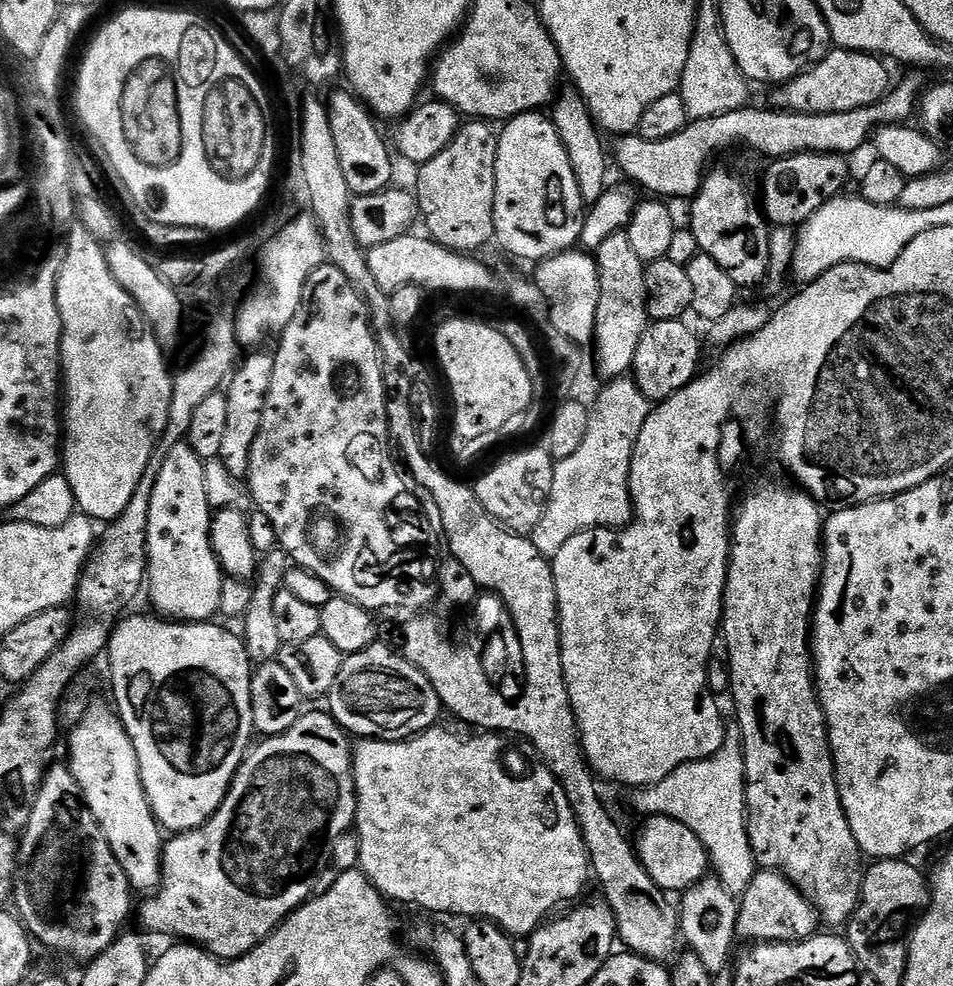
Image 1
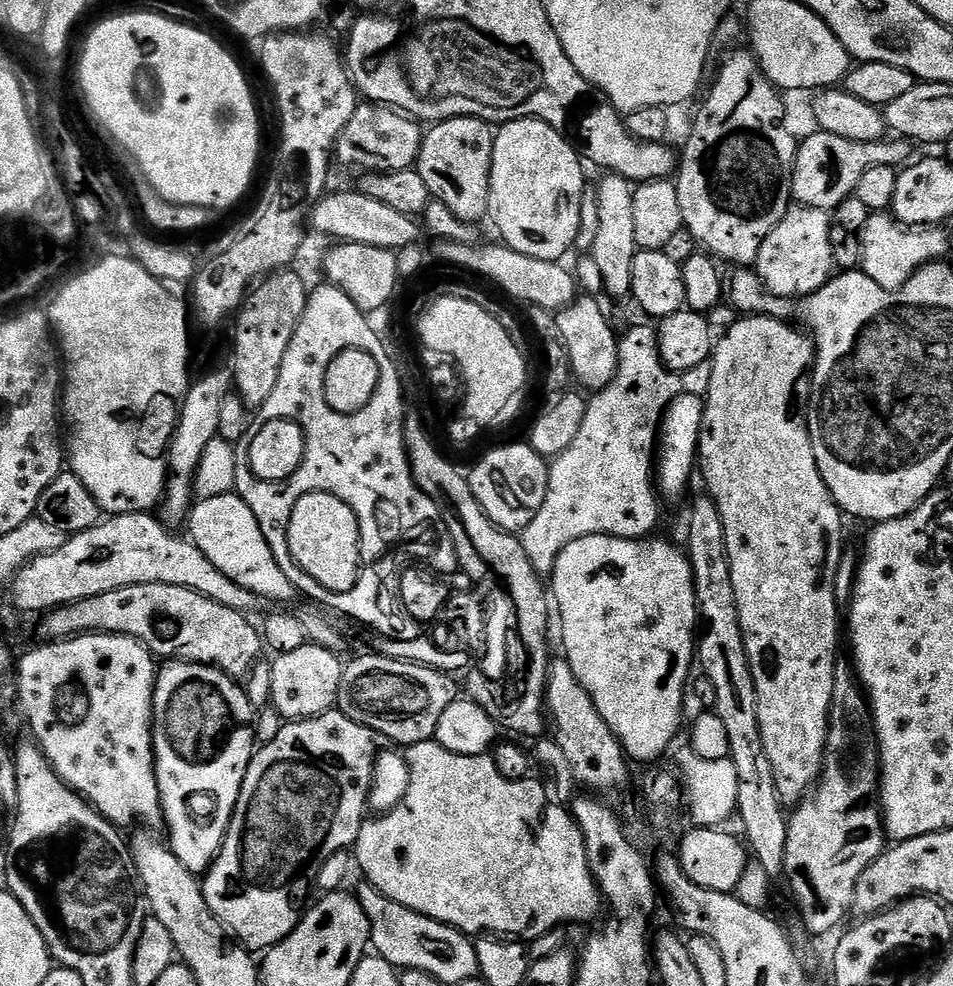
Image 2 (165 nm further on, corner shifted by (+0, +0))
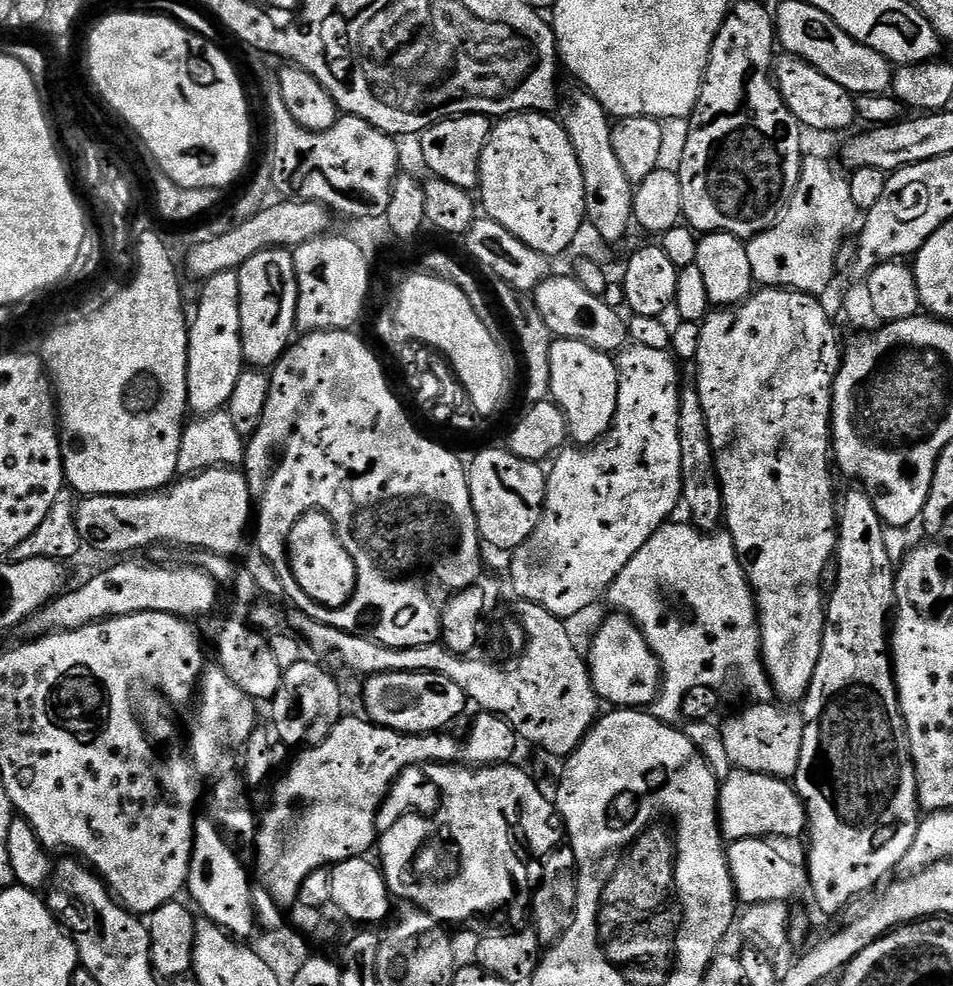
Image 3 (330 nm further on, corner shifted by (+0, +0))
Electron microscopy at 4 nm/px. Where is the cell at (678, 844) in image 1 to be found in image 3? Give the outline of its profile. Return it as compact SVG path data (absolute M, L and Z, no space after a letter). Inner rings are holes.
M751 836L745 840L731 841L727 845L728 869L732 875L737 901L741 905L792 902L800 891L805 891L805 869L801 865L799 868L794 861L787 860L772 844L775 843Z

